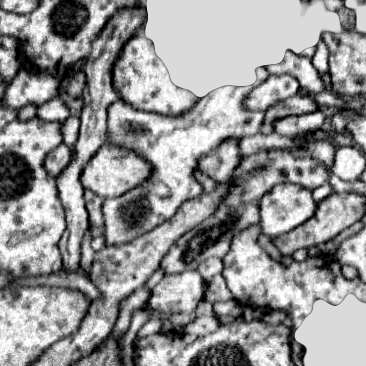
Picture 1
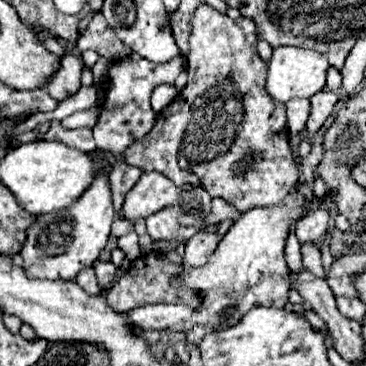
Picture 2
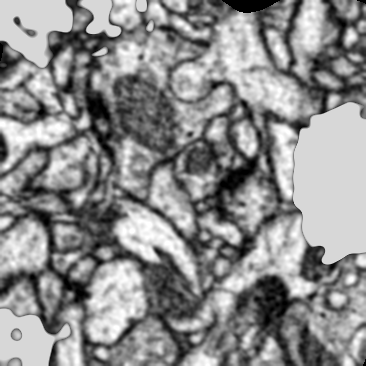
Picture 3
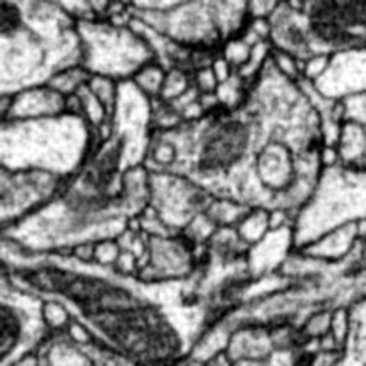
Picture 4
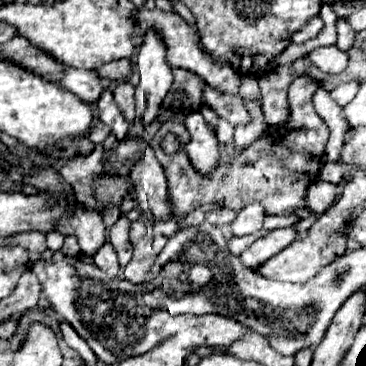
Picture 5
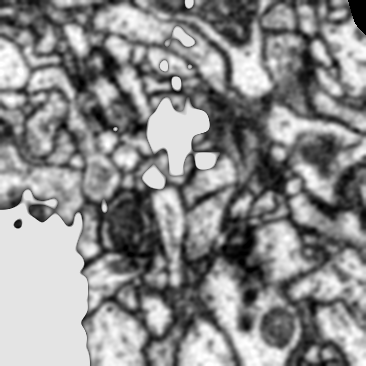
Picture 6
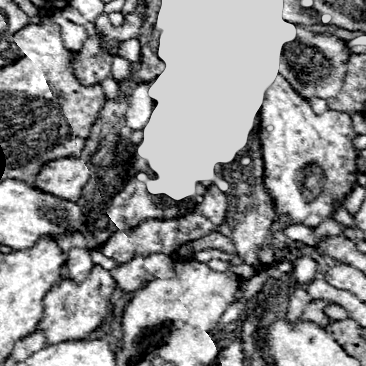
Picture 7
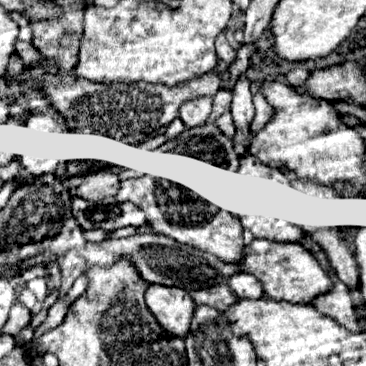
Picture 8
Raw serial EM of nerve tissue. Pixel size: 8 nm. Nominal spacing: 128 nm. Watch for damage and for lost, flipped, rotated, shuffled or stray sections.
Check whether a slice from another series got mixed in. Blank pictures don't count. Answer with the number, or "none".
1

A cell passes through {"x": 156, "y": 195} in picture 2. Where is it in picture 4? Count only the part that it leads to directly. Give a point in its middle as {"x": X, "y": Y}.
{"x": 56, "y": 225}

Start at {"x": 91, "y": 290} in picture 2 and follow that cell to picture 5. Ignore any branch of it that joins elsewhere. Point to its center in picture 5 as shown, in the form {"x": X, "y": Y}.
{"x": 87, "y": 226}

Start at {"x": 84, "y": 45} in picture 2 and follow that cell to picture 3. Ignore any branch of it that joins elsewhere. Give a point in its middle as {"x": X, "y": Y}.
{"x": 11, "y": 184}

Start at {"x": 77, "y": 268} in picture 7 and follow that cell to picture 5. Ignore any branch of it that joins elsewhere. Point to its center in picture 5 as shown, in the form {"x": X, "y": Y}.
{"x": 85, "y": 85}

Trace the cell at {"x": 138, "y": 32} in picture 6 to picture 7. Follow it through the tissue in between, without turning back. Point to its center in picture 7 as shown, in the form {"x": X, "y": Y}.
{"x": 311, "y": 163}

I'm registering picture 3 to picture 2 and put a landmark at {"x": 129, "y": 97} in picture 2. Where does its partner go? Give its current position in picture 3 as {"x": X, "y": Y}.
{"x": 78, "y": 182}

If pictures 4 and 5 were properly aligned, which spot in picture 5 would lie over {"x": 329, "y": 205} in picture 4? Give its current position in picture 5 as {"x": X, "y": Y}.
{"x": 319, "y": 228}

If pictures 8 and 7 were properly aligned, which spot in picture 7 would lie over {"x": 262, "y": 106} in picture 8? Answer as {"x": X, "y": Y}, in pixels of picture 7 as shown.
{"x": 218, "y": 273}

